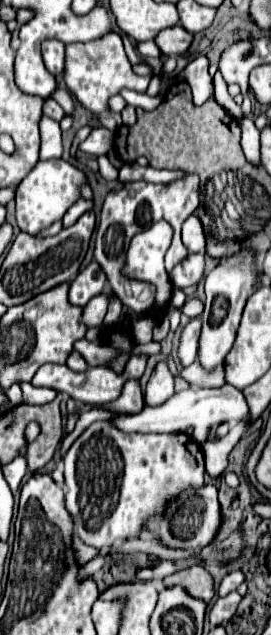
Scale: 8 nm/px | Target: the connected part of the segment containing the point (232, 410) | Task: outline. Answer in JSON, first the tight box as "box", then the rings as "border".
{"box":[113,384,249,444],"border":[[[223,384],[219,388],[189,388],[183,392],[175,392],[165,404],[155,406],[155,408],[143,408],[139,414],[127,414],[127,416],[117,416],[113,418],[113,426],[119,428],[121,432],[185,432],[187,428],[193,428],[191,438],[197,444],[203,444],[209,436],[209,430],[229,422],[229,420],[239,420],[247,416],[249,408],[245,402],[245,396],[241,390]]]}

